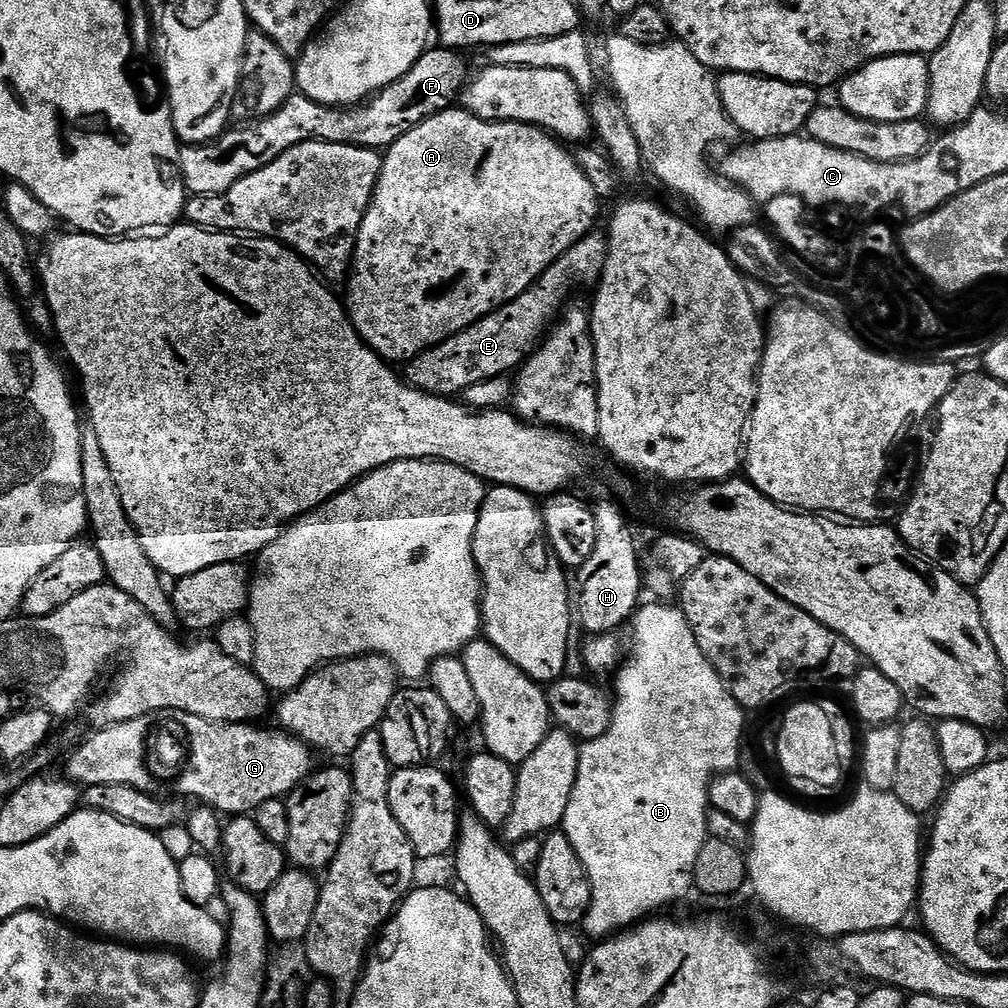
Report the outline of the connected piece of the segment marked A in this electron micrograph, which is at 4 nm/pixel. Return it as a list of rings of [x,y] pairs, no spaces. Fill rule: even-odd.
[[[453,106],[445,112],[434,114],[430,118],[426,118],[418,126],[414,126],[414,130],[410,130],[406,134],[402,134],[402,138],[398,138],[398,142],[394,142],[383,153],[382,159],[384,165],[380,171],[380,177],[376,183],[376,189],[372,195],[370,206],[366,210],[366,214],[362,218],[362,226],[358,230],[358,238],[356,239],[356,250],[352,253],[352,267],[350,275],[346,281],[348,287],[348,300],[346,296],[346,311],[351,319],[352,325],[356,328],[357,334],[363,338],[364,343],[368,344],[379,356],[383,356],[389,362],[407,362],[412,357],[417,356],[425,348],[432,347],[433,344],[441,344],[445,338],[452,336],[456,332],[461,332],[464,328],[469,328],[474,322],[481,320],[486,314],[493,312],[496,308],[501,308],[506,302],[510,302],[514,298],[518,298],[518,294],[522,294],[532,284],[536,283],[536,279],[557,260],[559,256],[564,256],[577,244],[579,240],[584,239],[593,231],[592,228],[596,224],[596,215],[600,212],[600,204],[602,197],[594,190],[594,186],[590,186],[590,178],[586,178],[586,174],[580,169],[580,163],[576,160],[575,155],[571,151],[567,152],[565,145],[561,143],[557,137],[547,133],[543,128],[538,128],[534,124],[515,124],[514,122],[490,122],[478,118],[472,112],[464,111],[463,107]]]

